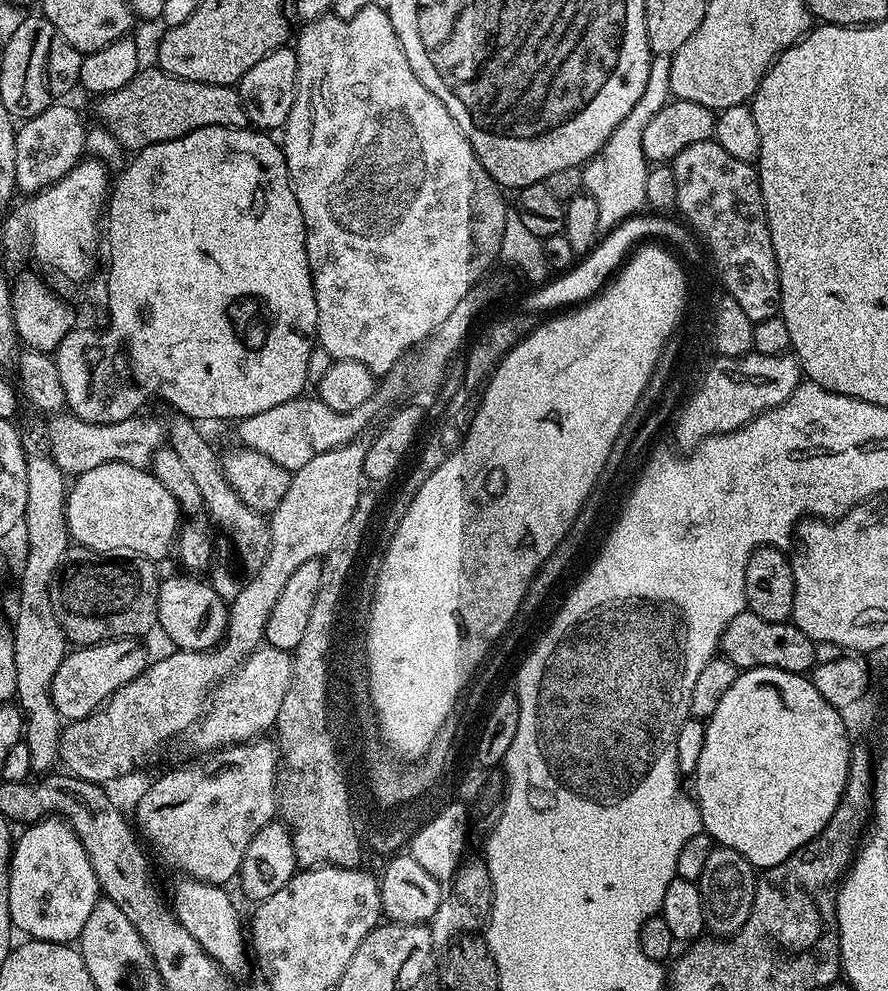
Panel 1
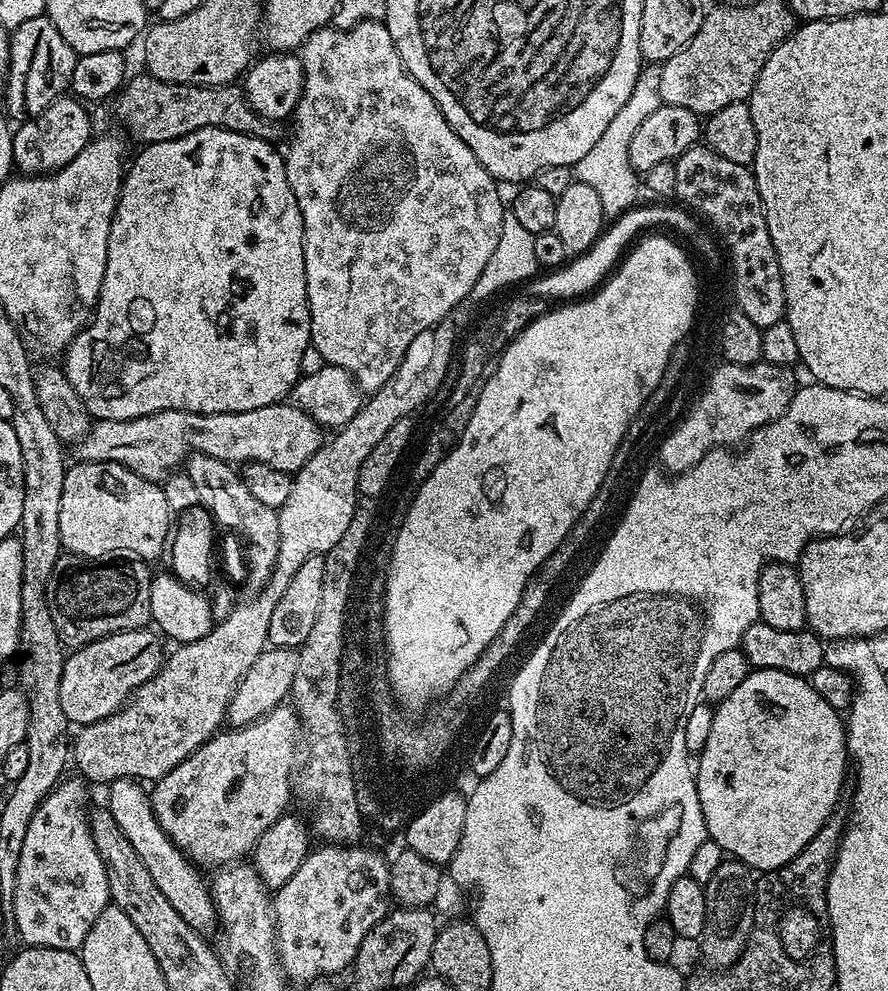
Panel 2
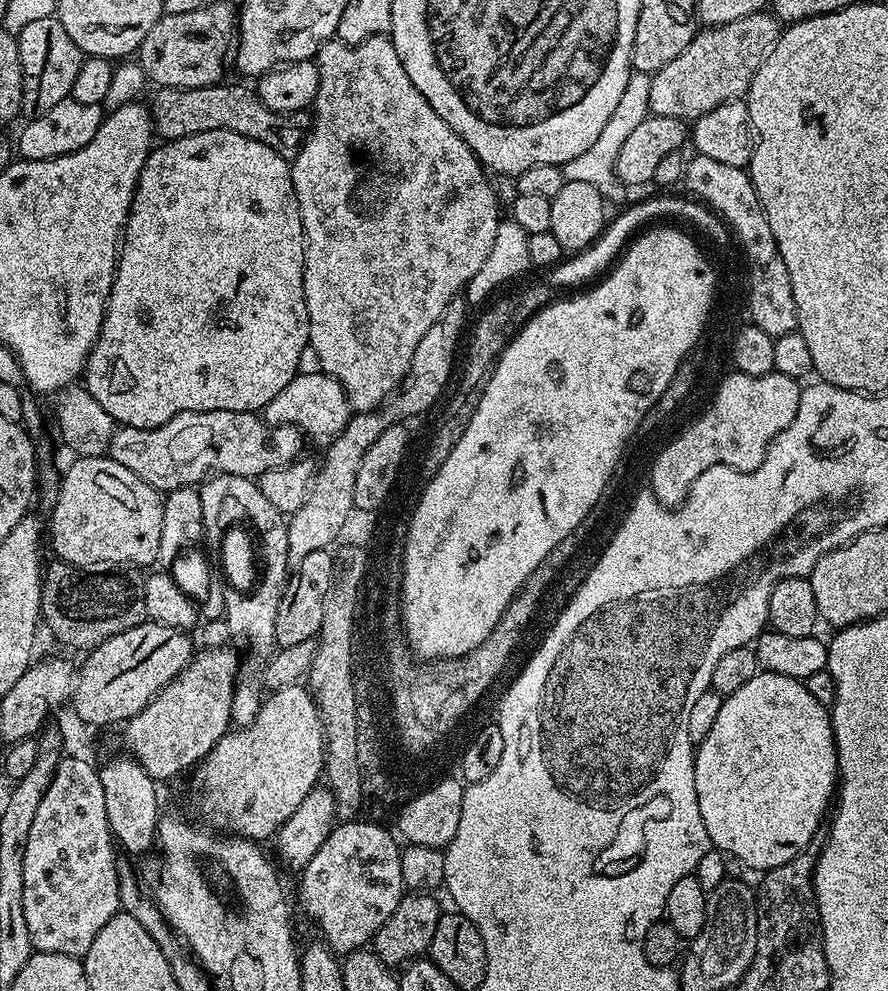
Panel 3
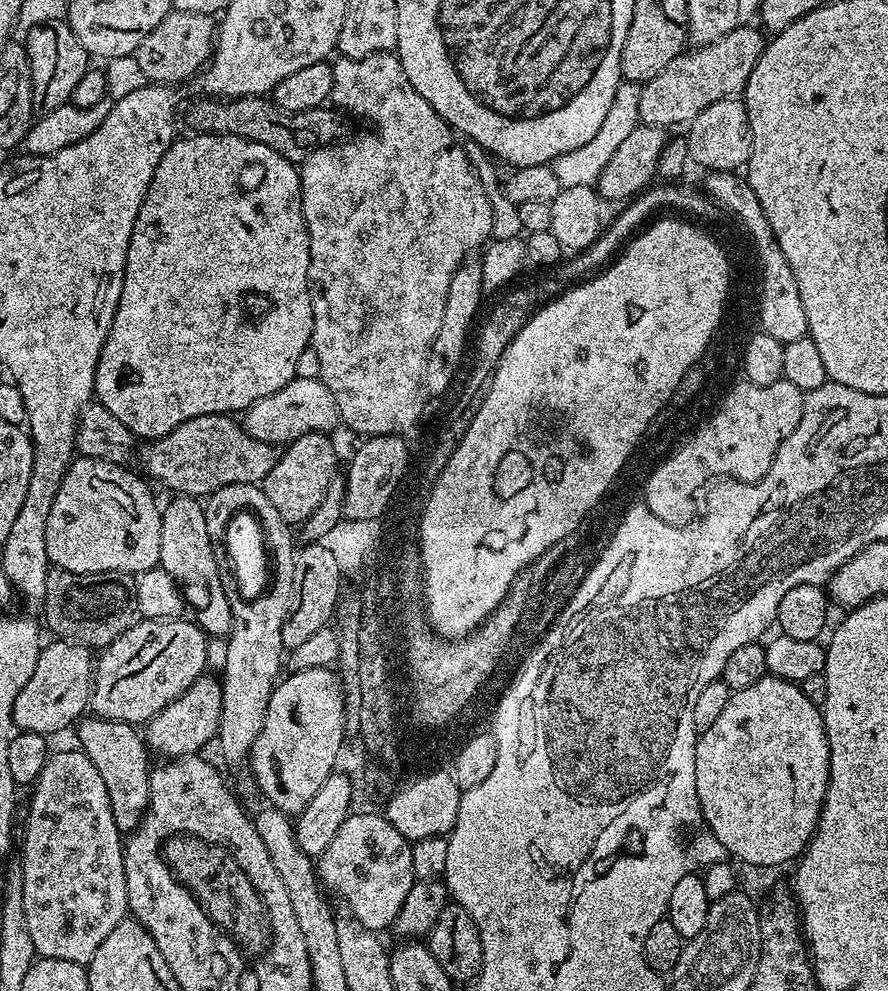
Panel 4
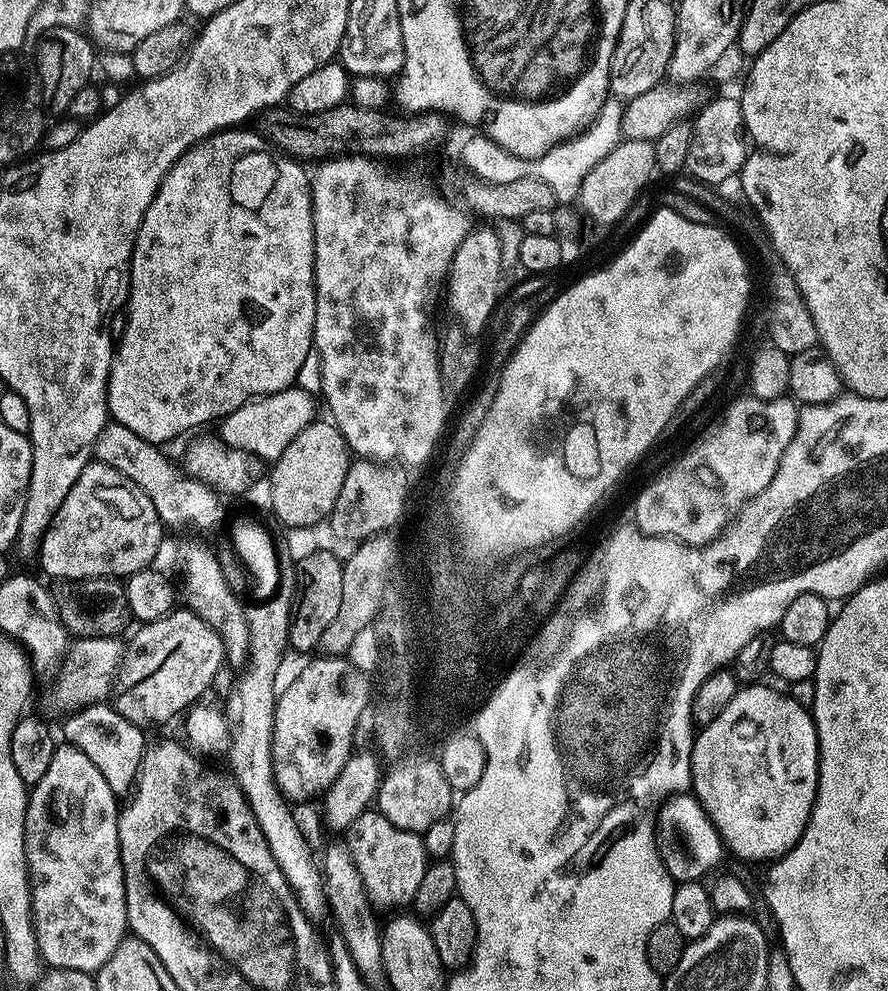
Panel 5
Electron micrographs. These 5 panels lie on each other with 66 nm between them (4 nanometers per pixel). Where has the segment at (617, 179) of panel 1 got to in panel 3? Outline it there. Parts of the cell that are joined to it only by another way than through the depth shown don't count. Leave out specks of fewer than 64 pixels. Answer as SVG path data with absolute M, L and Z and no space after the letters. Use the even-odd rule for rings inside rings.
M633 71L631 78L626 82L626 90L622 90L618 107L614 109L614 114L610 114L606 127L598 133L597 140L584 153L578 154L578 158L570 158L570 162L562 165L565 181L590 182L590 185L596 186L605 198L611 198L616 191L621 191L622 185L616 179L618 153L622 150L626 137L650 115L648 107L651 81L649 73Z

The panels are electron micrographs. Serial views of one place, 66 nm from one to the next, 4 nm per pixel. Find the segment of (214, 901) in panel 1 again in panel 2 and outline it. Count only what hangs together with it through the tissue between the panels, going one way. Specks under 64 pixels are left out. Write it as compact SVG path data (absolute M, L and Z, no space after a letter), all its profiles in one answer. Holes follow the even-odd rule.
M114 780L107 785L108 801L106 807L109 814L118 822L118 830L126 834L130 846L134 846L138 858L142 858L146 870L150 870L150 878L154 878L154 886L166 894L170 906L182 914L182 918L197 930L217 927L216 907L212 901L209 885L200 878L200 871L193 861L189 860L183 852L177 848L176 843L166 835L158 818L152 809L151 795L144 792L145 785L135 780Z

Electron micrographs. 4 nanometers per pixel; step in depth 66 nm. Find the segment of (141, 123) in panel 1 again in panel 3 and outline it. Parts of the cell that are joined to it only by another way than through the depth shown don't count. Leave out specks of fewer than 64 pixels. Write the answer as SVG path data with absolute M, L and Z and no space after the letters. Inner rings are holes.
M228 83L212 84L209 88L160 88L150 103L155 135L170 141L199 132L226 130L254 138L254 142L270 146L270 150L291 162L304 145L312 127L312 116L307 111L275 112L262 106L251 87Z

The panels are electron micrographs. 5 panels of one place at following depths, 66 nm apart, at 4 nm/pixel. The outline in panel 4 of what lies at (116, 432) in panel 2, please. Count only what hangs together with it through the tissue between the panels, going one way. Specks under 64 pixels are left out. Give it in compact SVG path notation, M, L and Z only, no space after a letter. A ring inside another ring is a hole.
M221 414L219 416L199 416L190 418L179 424L170 434L166 434L157 440L147 441L144 449L139 449L138 460L140 464L160 484L173 488L176 494L183 494L188 497L206 498L214 490L218 490L227 484L260 484L274 470L278 462L281 449L275 444L258 442L243 426L236 424L231 415Z

